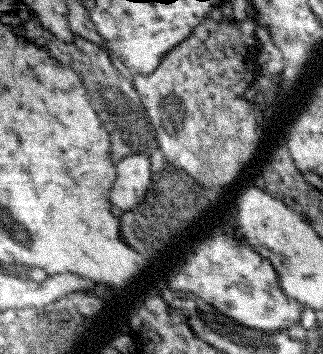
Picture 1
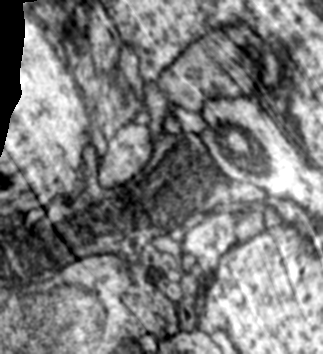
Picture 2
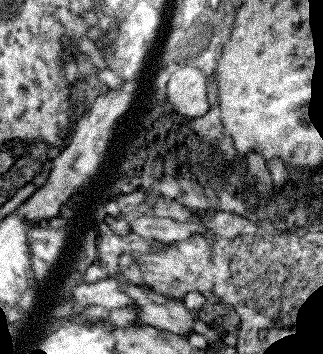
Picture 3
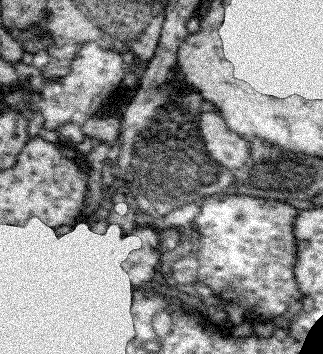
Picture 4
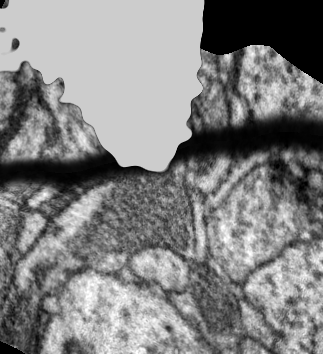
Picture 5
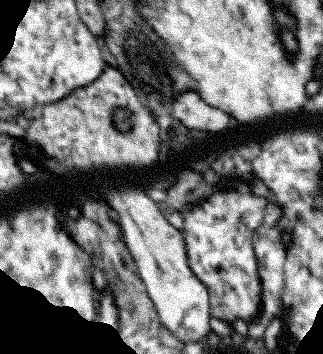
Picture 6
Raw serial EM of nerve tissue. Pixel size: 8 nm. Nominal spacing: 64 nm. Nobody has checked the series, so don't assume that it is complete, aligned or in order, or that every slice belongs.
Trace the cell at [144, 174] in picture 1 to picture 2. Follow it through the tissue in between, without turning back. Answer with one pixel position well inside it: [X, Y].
[127, 153]

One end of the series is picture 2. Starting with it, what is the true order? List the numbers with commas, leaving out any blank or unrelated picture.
2, 3, 5, 4, 6, 1

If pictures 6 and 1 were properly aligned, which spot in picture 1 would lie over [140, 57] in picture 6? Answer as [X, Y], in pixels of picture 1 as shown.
[119, 108]

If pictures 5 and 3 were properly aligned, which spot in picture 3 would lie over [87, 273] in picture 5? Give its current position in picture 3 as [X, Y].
[230, 146]

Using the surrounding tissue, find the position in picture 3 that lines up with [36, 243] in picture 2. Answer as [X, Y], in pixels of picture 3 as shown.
[274, 198]

